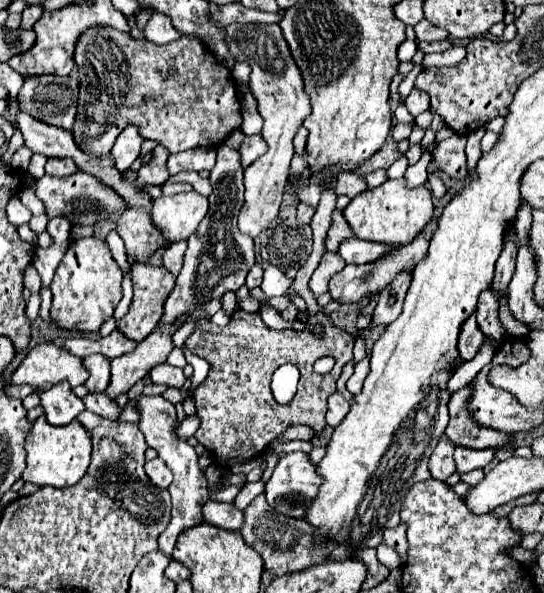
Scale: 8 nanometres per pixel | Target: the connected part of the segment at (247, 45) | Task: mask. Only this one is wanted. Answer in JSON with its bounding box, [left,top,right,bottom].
[226,24,310,238]

